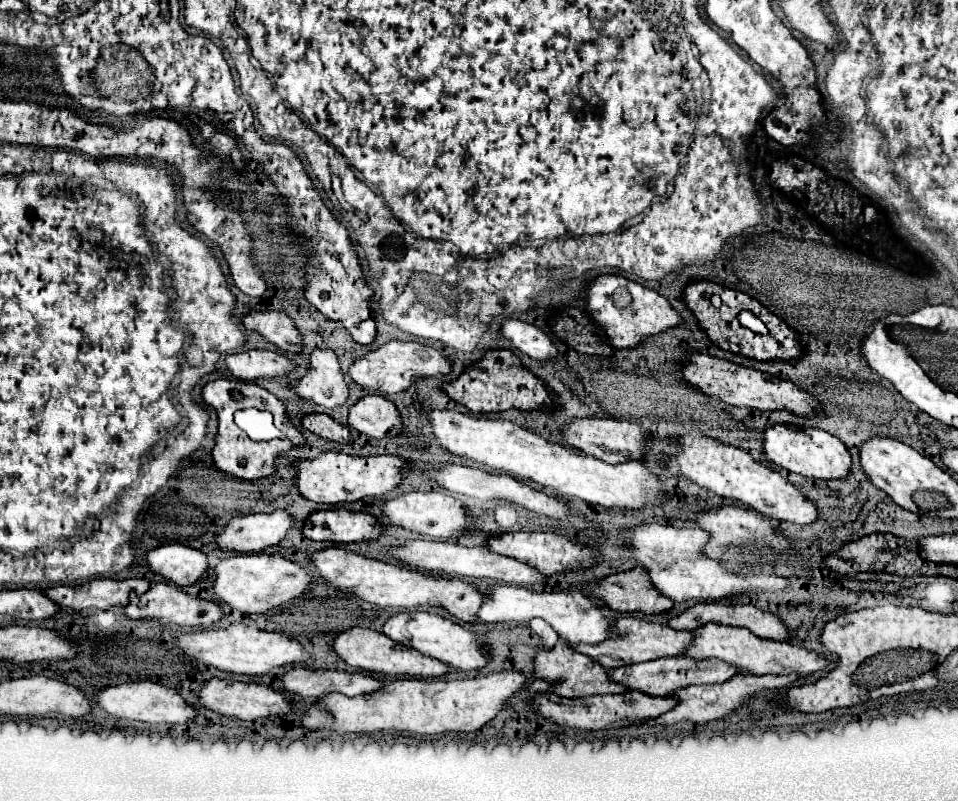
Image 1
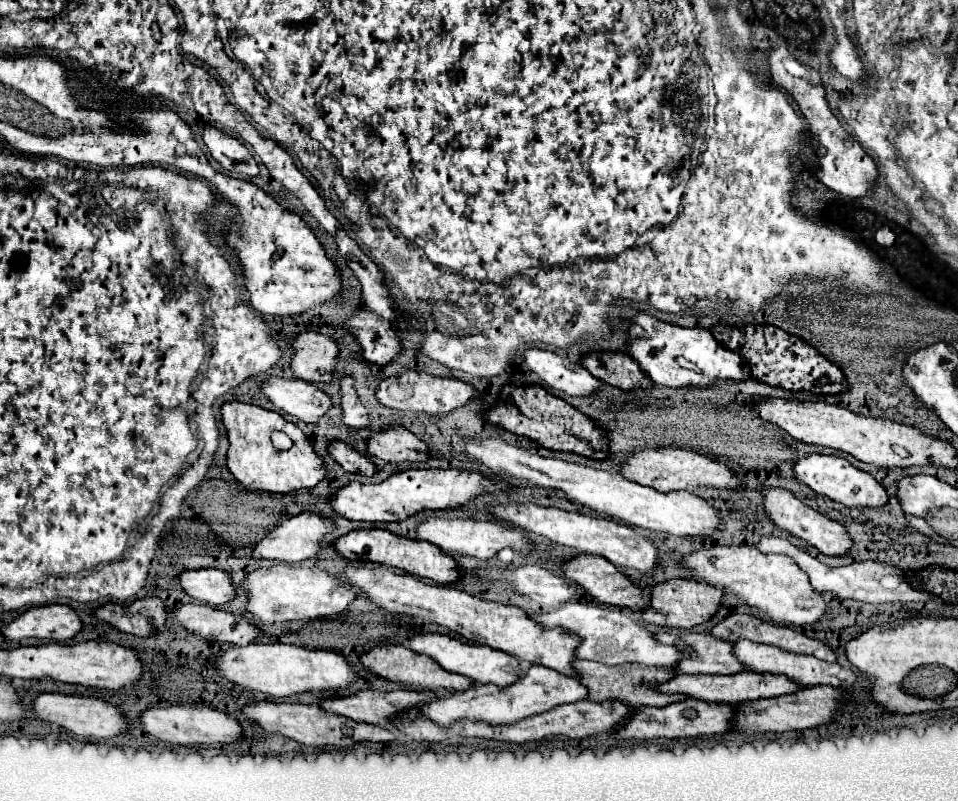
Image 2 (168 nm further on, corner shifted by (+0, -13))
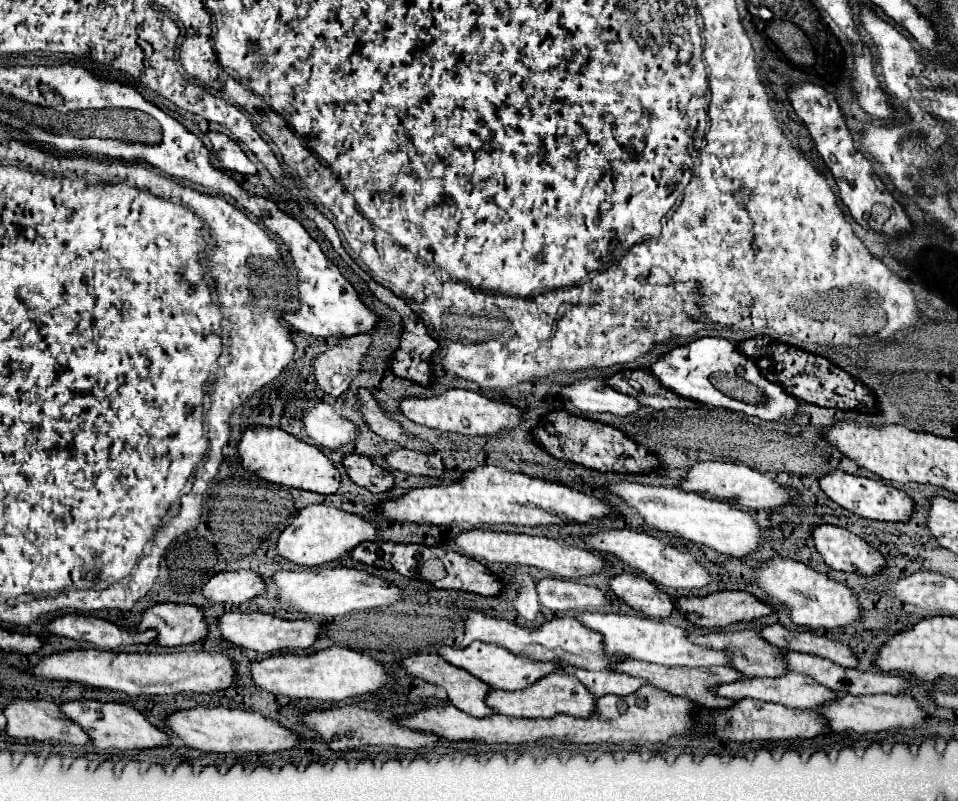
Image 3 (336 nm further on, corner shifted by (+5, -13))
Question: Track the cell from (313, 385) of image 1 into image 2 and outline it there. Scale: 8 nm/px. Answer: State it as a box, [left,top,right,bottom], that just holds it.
[341,376,369,428]

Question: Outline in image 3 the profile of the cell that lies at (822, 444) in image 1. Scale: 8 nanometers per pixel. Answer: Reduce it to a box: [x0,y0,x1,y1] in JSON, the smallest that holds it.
[820,470,914,522]

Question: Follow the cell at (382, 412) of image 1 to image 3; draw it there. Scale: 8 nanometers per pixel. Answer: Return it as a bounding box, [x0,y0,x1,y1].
[386,448,444,478]

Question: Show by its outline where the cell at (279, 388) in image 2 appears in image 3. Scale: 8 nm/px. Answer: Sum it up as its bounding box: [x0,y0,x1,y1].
[302,402,358,452]

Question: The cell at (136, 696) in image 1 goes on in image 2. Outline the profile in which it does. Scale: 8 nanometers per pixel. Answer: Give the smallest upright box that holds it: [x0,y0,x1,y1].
[141,706,241,746]

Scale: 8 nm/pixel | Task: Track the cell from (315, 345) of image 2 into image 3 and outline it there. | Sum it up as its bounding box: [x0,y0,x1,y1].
[312,334,372,396]

